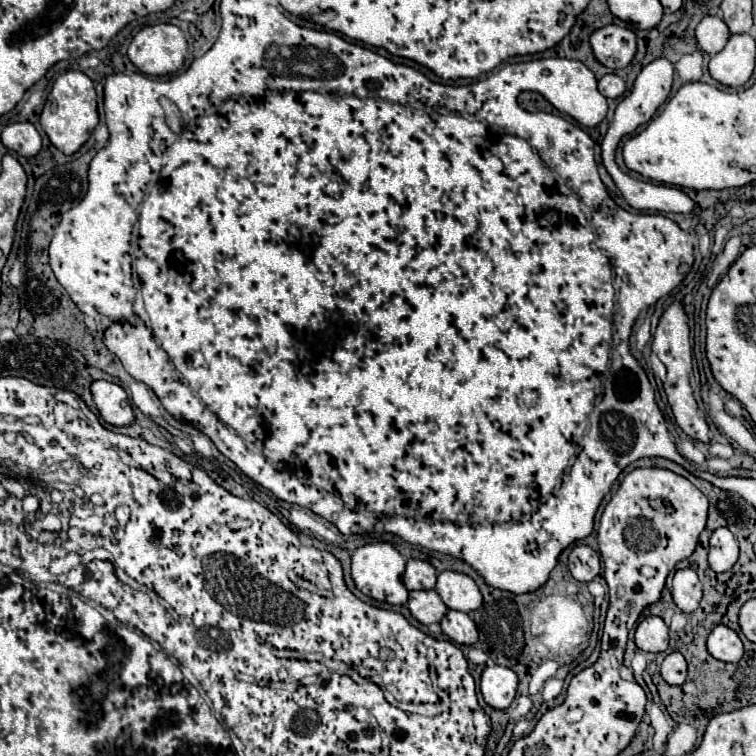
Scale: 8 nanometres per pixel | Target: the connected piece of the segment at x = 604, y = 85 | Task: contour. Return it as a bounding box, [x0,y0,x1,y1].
[599,74,625,100]

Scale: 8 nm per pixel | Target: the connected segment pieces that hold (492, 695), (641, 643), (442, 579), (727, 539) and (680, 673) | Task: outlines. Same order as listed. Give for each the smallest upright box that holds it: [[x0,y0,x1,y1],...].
[[481,666,517,710],[635,616,669,652],[435,570,483,612],[709,528,739,572],[661,652,687,686]]

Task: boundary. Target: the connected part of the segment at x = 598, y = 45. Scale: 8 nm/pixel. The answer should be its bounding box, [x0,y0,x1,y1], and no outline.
[591,26,637,70]

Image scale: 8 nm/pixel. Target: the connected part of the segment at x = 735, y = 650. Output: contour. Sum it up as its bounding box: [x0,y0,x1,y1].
[707,626,743,662]

